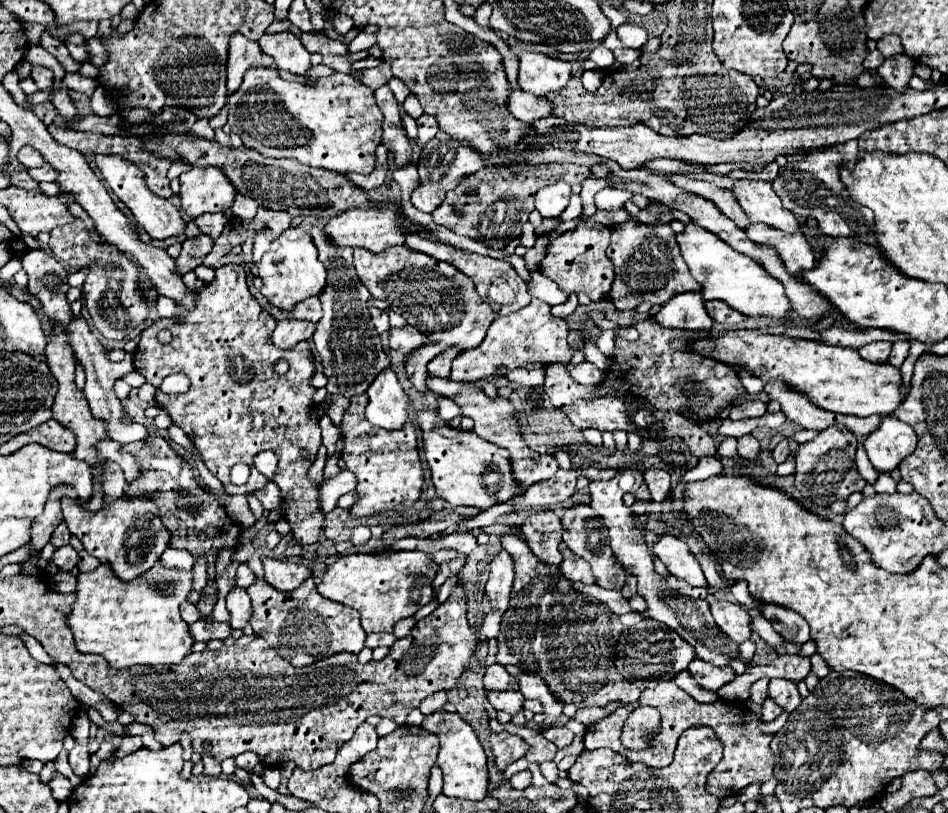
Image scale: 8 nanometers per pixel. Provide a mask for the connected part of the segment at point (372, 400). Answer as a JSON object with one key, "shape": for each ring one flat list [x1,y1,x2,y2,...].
{"shape":[[391,368,383,370,367,390,369,404,365,416,373,426,385,430,401,430,407,422,409,398,397,382,397,376]]}

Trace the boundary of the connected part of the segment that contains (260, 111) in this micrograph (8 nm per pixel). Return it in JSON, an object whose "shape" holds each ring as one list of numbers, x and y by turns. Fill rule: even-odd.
{"shape":[[259,68,249,70,245,74,243,86,239,92,227,98,229,110,229,126,235,134,243,138,247,148,259,150,271,158,293,158,307,166,317,166,333,172,357,172,357,174,371,174,375,168,375,150,381,144,383,136,383,114,375,104,373,90,351,74,335,72,329,78,319,78,315,86,307,86,301,82,285,82,279,78,277,70,273,68]]}

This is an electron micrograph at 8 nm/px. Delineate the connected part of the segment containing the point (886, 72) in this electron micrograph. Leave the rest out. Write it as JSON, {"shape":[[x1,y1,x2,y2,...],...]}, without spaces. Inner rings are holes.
{"shape":[[897,54,895,58,887,58,877,72,883,78,885,86,903,94,909,88,909,80,913,76,913,66,915,66,913,58,909,58,905,54]]}

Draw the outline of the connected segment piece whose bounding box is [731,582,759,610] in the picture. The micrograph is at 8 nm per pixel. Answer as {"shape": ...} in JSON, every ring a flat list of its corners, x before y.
{"shape":[[735,582,733,586,731,586,731,594,733,594,733,598,741,604,741,606,745,606,745,608,753,608,753,610,757,610,759,608,759,602,749,594,749,590,747,590,747,582]]}

